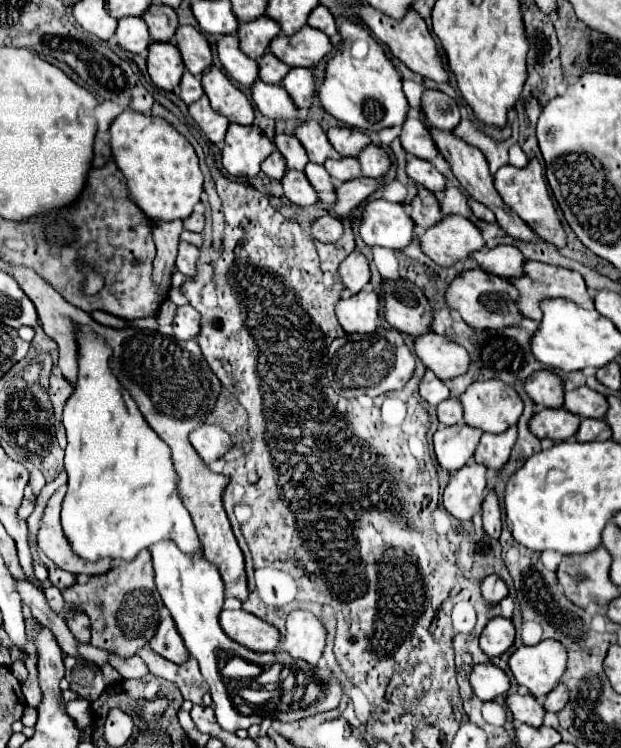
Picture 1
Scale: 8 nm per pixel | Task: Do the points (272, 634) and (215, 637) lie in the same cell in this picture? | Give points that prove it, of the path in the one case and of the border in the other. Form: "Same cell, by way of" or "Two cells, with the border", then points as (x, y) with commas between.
Two cells, with the border (222, 610), (220, 615), (221, 628), (235, 642), (255, 652), (274, 652), (278, 650)

